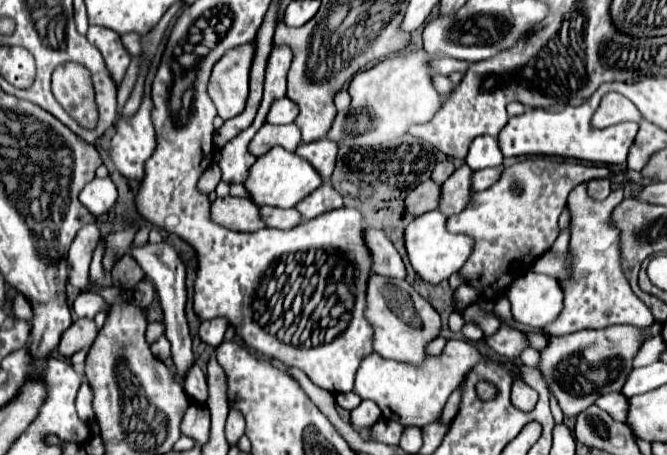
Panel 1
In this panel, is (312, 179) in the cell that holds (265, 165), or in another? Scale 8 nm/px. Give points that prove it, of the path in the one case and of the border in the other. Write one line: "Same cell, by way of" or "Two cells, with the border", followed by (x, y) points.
Same cell, by way of (289, 172)

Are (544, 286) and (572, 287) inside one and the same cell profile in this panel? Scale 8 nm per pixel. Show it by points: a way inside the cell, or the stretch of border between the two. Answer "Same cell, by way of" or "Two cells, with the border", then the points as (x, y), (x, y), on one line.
Two cells, with the border (542, 329), (543, 327), (546, 327), (546, 324), (553, 322), (562, 311), (564, 293), (562, 292), (562, 289), (560, 288), (558, 281)

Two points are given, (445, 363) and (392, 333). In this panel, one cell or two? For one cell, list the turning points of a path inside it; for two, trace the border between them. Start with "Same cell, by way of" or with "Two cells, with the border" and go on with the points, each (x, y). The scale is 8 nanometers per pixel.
Two cells, with the border (373, 351), (376, 354), (382, 356), (382, 358), (397, 360), (400, 362), (409, 362), (413, 365), (420, 365), (427, 355)

